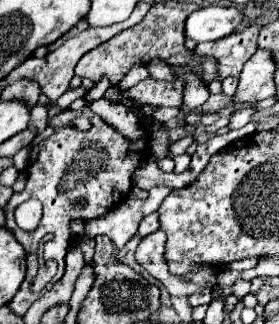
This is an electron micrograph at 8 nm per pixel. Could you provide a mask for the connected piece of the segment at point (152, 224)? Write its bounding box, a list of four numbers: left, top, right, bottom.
[138,212,160,238]

